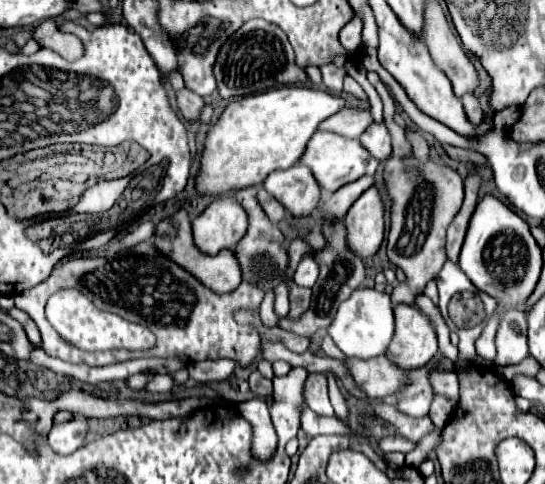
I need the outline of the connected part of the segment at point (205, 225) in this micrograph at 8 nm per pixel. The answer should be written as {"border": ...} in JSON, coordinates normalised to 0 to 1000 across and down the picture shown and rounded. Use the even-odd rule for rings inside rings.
{"border":[[[406,403],[391,419],[380,424],[380,432],[354,457],[354,494],[358,506],[383,527],[402,523],[406,514],[428,514],[442,490],[453,477],[453,440],[450,432],[424,407],[424,403]]]}

